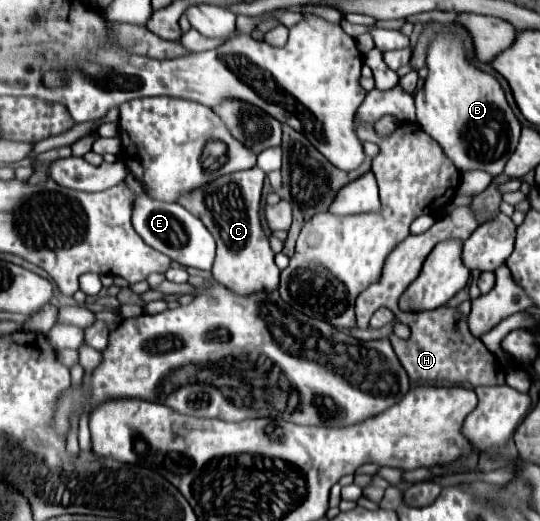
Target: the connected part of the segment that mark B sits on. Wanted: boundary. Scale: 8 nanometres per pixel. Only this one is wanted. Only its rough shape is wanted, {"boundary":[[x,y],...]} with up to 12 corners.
{"boundary":[[431,37],[417,123],[459,171],[499,175],[521,123],[463,37]]}

